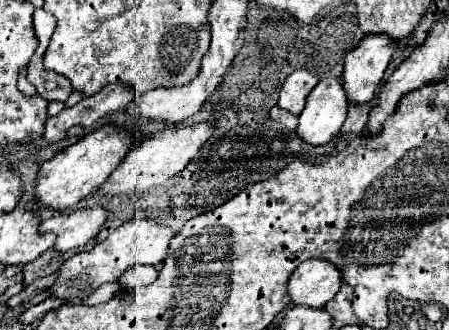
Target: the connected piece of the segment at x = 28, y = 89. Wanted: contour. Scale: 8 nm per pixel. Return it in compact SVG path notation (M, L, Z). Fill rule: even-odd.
M24 67L19 72L17 86L23 94L25 94L27 96L35 95L36 89L32 84L30 84L27 81L26 75L27 75L27 69L26 69L26 67Z

